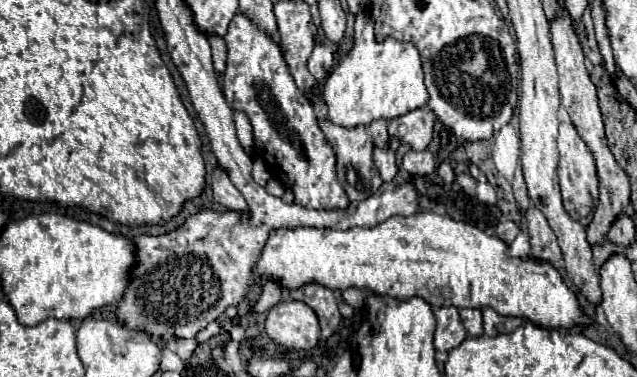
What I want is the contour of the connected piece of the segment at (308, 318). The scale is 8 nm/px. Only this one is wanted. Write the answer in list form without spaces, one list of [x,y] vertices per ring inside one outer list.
[[[296,300],[278,302],[268,312],[264,330],[270,340],[288,350],[310,350],[320,338],[320,326],[314,310]]]

